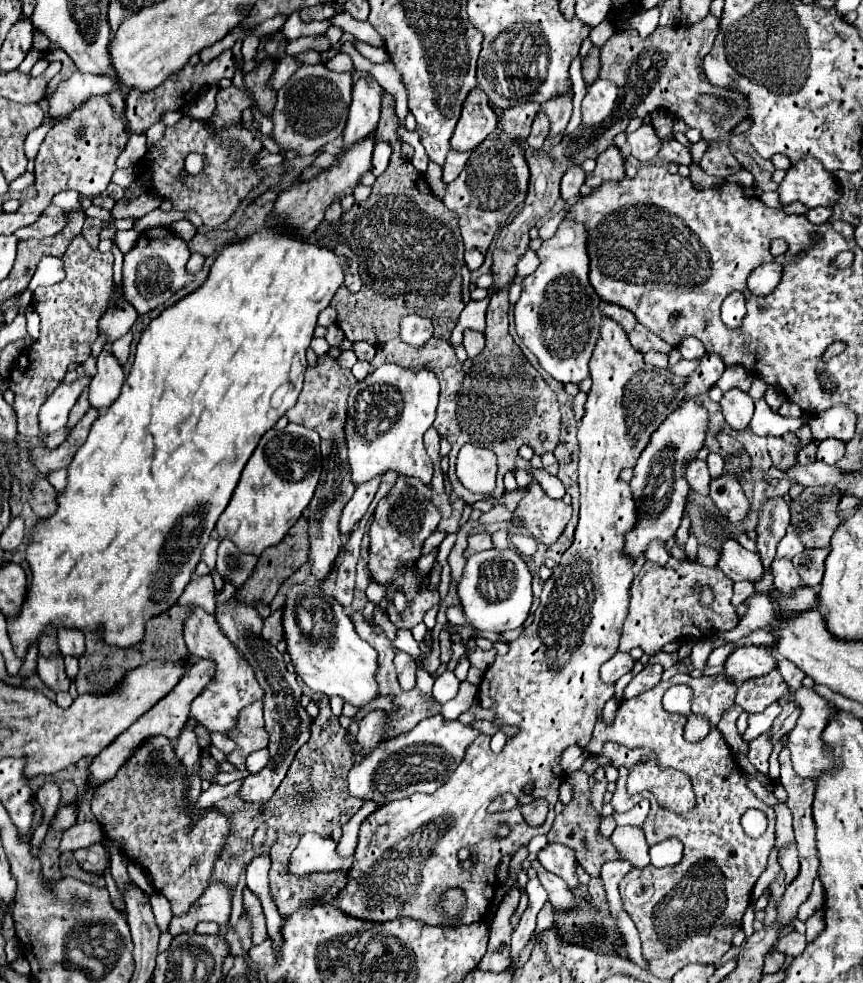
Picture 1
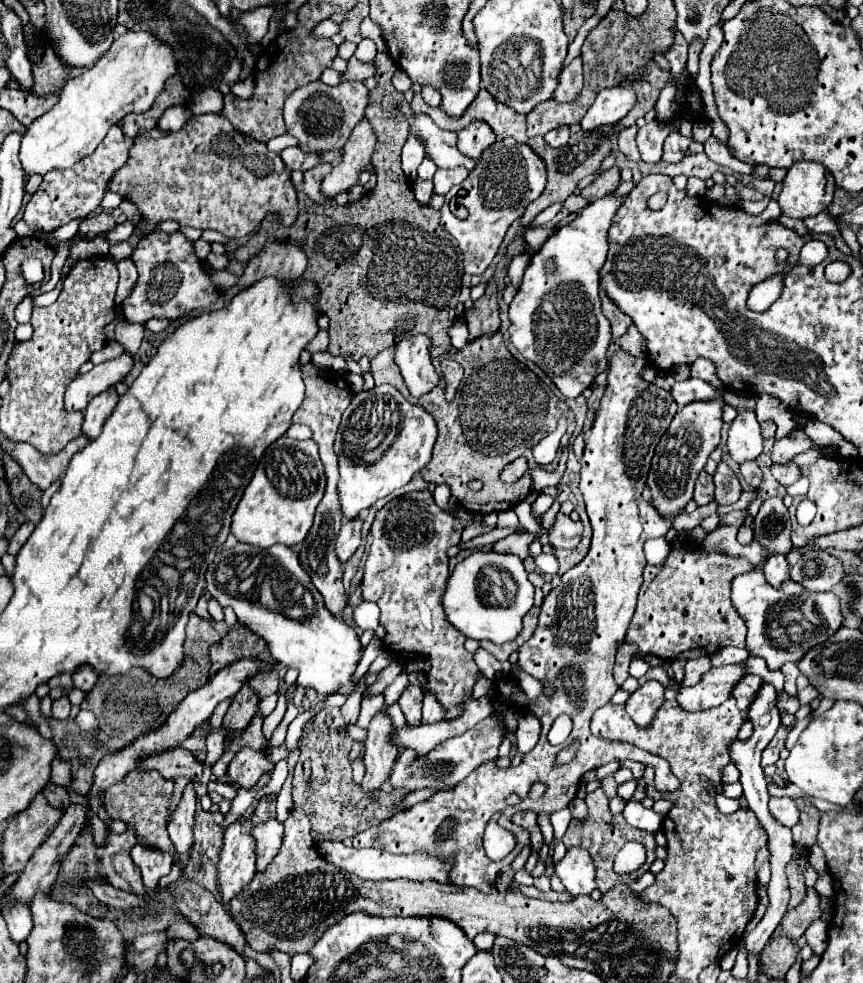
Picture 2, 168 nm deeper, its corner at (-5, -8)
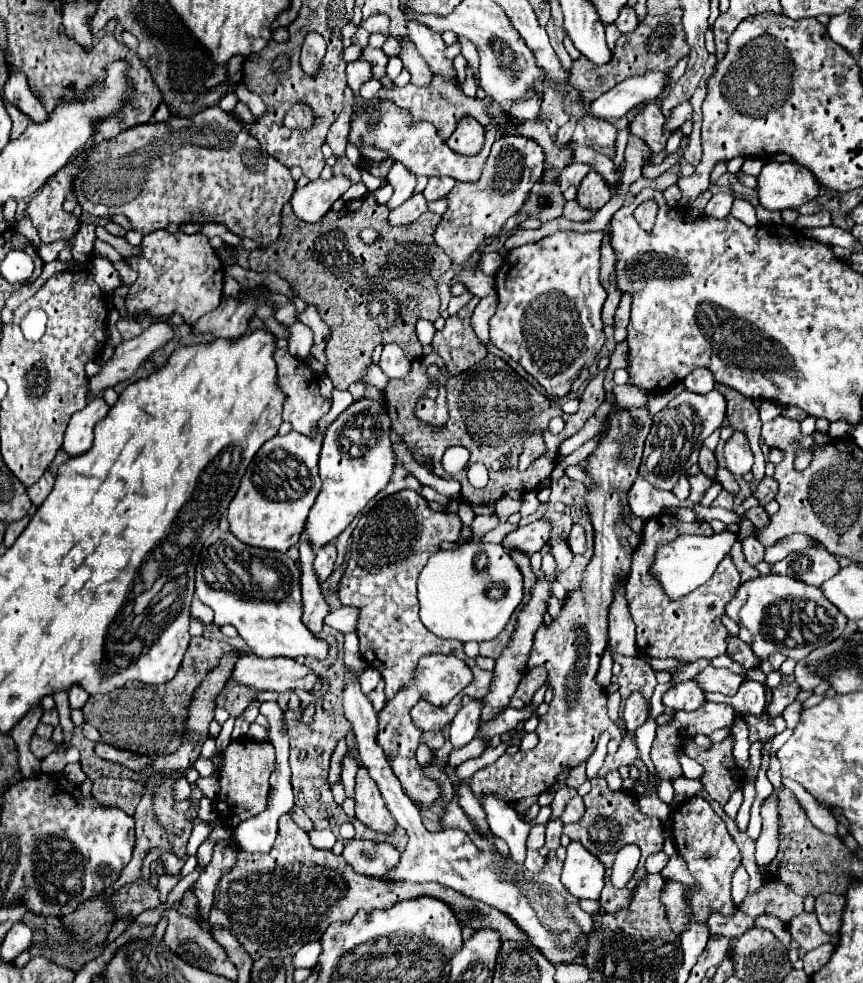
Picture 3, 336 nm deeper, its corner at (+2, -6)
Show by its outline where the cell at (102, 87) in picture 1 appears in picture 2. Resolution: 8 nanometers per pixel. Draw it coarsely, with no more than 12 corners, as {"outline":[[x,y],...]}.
{"outline":[[118,37],[20,147],[24,175],[68,169],[148,111],[174,49]]}

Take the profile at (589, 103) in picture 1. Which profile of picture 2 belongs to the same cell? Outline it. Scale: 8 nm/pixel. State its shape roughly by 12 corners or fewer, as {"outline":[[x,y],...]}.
{"outline":[[632,87],[602,89],[580,121],[590,131],[618,123],[638,97]]}

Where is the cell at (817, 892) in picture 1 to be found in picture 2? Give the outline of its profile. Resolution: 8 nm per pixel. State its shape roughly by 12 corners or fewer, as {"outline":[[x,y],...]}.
{"outline":[[814,921],[806,931],[808,945],[816,955],[828,947],[828,923]]}

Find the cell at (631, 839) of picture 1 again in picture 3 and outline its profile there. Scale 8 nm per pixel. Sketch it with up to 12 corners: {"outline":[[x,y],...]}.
{"outline":[[655,853],[647,859],[647,873],[661,873],[669,857]]}

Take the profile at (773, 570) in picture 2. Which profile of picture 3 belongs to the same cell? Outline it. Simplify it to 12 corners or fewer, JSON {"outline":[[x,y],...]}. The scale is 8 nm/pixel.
{"outline":[[755,539],[743,541],[743,553],[749,565],[763,561],[765,547]]}

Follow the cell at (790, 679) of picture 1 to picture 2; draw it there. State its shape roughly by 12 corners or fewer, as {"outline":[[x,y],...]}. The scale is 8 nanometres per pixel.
{"outline":[[784,663],[784,691],[796,695],[798,663]]}

